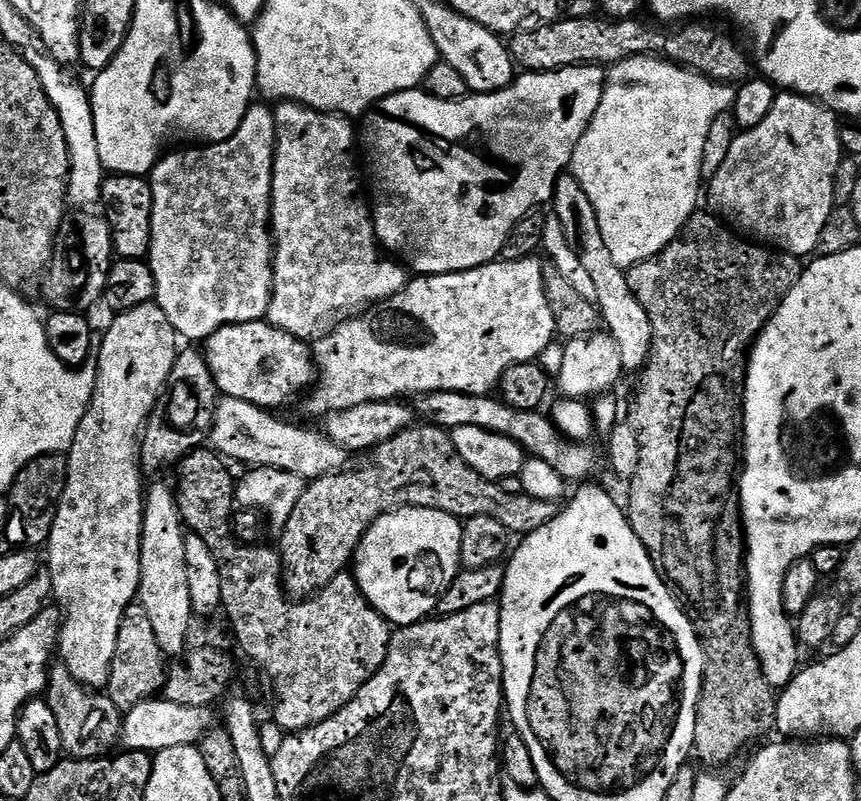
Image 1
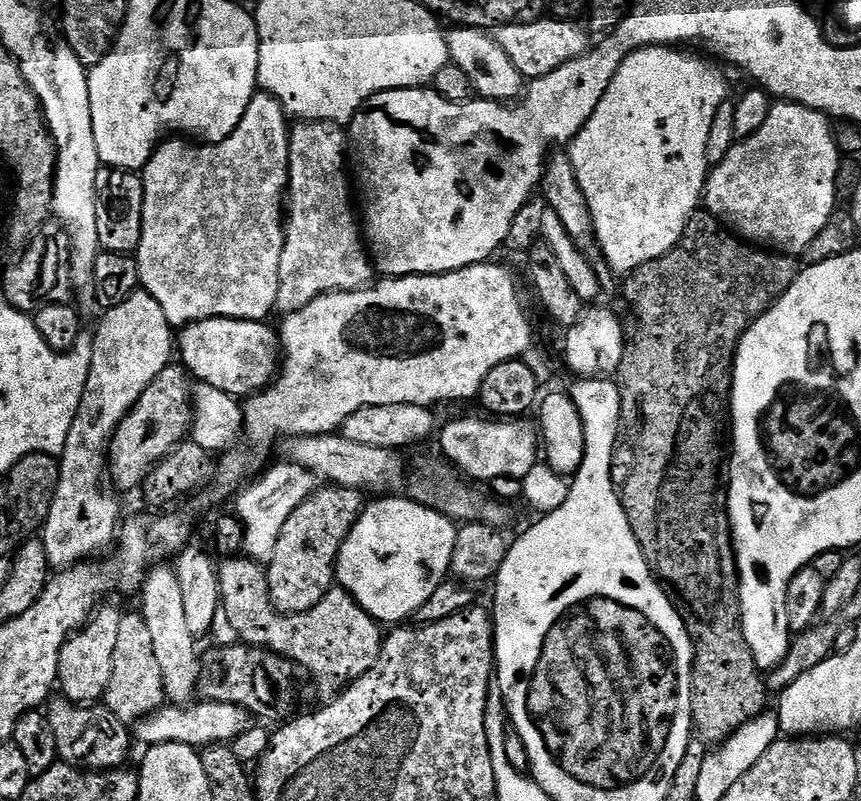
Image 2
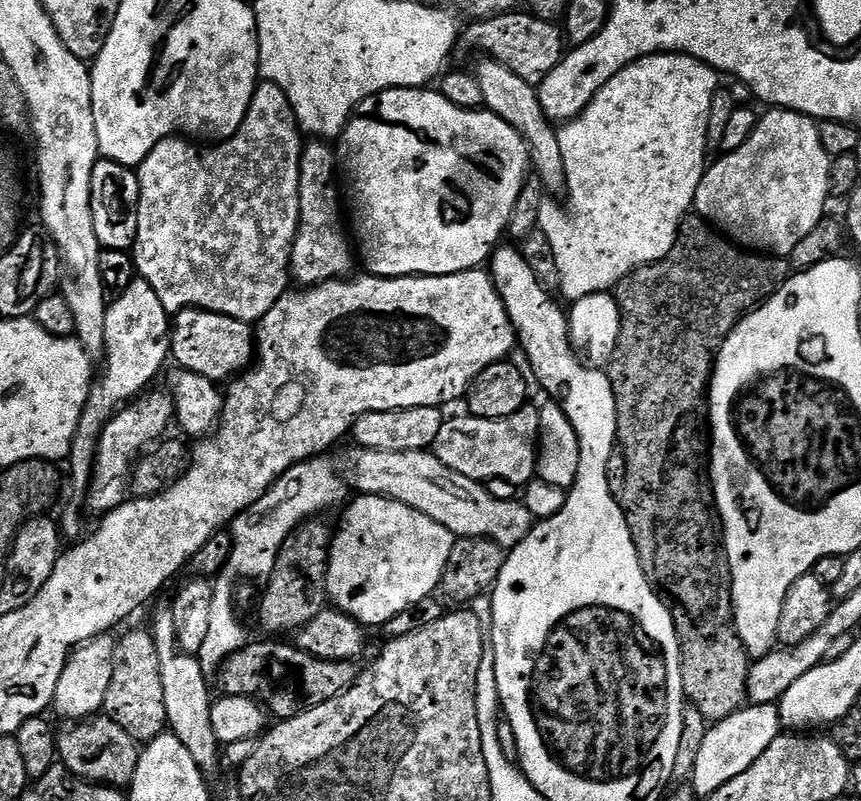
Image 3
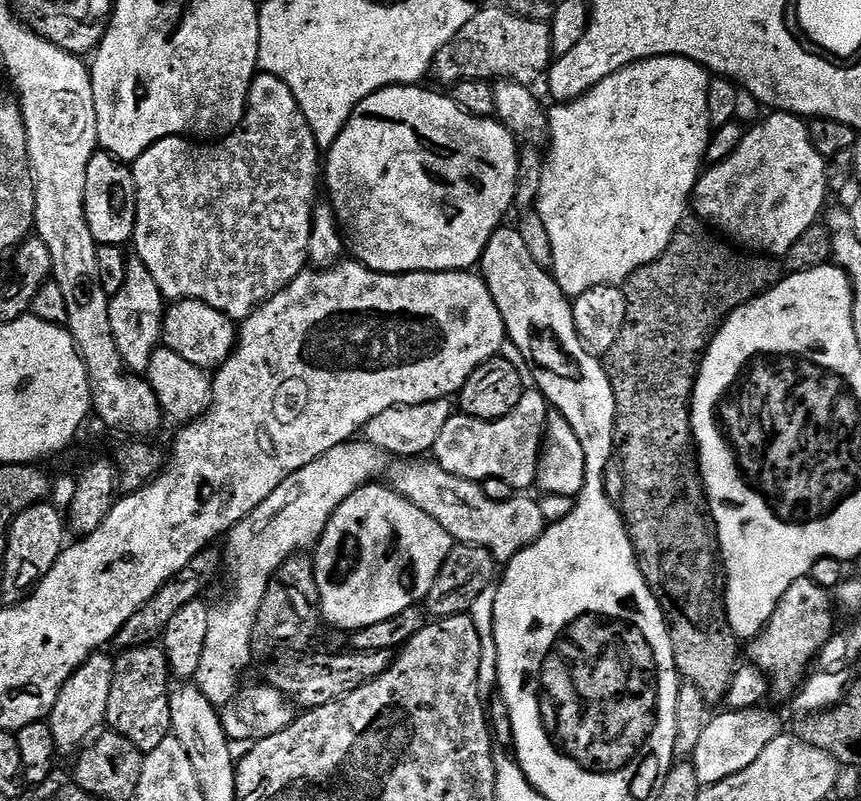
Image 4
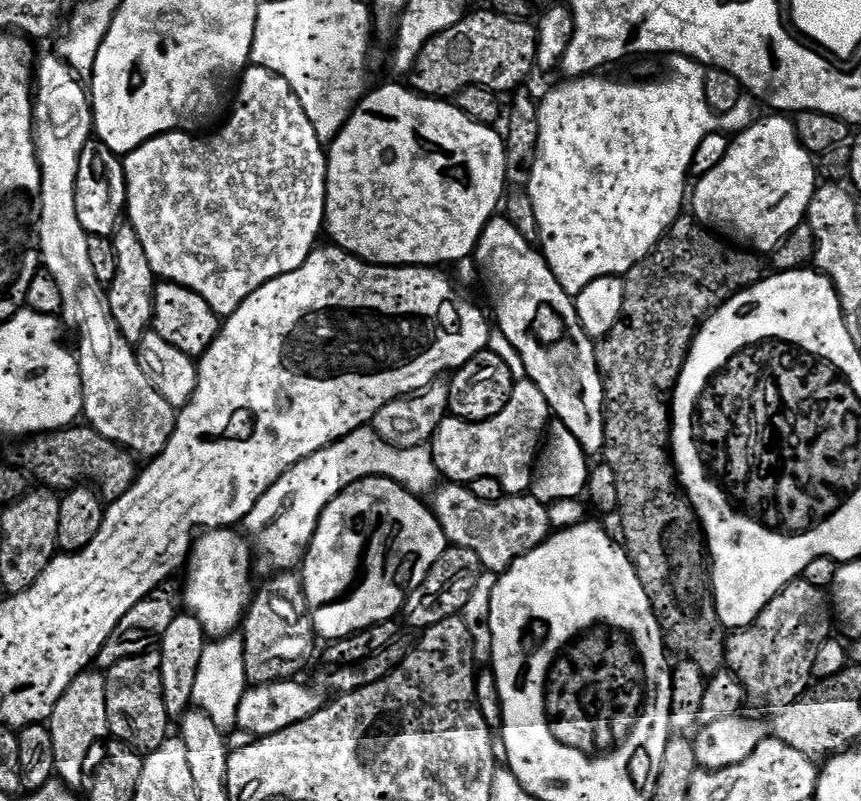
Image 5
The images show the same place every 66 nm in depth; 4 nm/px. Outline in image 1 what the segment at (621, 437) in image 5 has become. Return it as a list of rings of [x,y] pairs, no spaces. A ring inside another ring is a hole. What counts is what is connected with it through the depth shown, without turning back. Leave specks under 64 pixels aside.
[[[697,210],[691,218],[685,222],[684,229],[680,231],[672,243],[667,244],[657,256],[651,256],[649,260],[643,260],[640,264],[627,269],[630,290],[638,302],[642,302],[642,310],[650,318],[650,330],[652,331],[652,349],[648,355],[648,363],[639,373],[640,389],[636,392],[636,401],[632,404],[626,416],[627,423],[632,425],[638,436],[638,451],[642,459],[638,462],[638,474],[630,481],[632,488],[628,492],[628,504],[626,503],[626,515],[634,534],[638,534],[638,542],[648,551],[648,557],[654,562],[658,574],[672,591],[676,601],[687,614],[692,629],[700,640],[704,651],[704,685],[700,691],[700,701],[696,707],[696,729],[694,730],[695,759],[709,764],[709,769],[720,770],[723,764],[728,764],[743,748],[751,746],[755,740],[763,741],[769,731],[776,726],[776,701],[777,693],[766,682],[762,674],[762,666],[756,657],[756,651],[752,645],[752,627],[748,616],[746,603],[746,573],[744,570],[744,557],[746,555],[746,541],[744,529],[740,518],[740,493],[738,488],[738,469],[742,464],[742,389],[744,378],[748,371],[748,358],[750,349],[756,343],[756,338],[761,330],[772,321],[772,316],[778,310],[780,303],[790,294],[790,290],[798,282],[802,271],[802,260],[799,256],[781,255],[779,251],[767,246],[761,246],[755,242],[749,242],[741,238],[729,225],[725,224],[719,216],[711,211]]]

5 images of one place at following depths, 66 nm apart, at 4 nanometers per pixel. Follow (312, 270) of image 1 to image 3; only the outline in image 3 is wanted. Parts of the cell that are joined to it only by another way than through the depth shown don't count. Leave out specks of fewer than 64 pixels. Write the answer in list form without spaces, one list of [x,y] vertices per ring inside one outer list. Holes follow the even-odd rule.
[[[316,138],[305,143],[304,152],[300,156],[300,225],[295,242],[292,243],[292,266],[290,276],[297,285],[311,286],[333,278],[344,278],[353,271],[354,248],[350,243],[349,233],[346,231],[346,224],[340,221],[342,216],[342,192],[338,187],[338,156],[333,145],[323,139]]]

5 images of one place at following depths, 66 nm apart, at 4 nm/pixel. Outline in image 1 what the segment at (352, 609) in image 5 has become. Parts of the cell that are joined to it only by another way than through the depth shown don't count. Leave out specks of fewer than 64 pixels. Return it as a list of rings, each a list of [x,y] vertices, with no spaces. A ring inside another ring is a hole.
[[[399,508],[378,517],[366,530],[362,542],[356,547],[354,575],[356,585],[364,597],[383,614],[393,626],[409,628],[427,620],[440,607],[440,600],[461,571],[460,547],[462,546],[463,523],[457,517],[437,508]]]

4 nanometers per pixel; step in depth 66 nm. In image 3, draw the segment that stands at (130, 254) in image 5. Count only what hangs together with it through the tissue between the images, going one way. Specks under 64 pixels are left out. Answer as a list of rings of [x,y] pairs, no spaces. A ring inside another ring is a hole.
[[[137,279],[130,282],[130,286],[122,294],[122,298],[111,301],[106,310],[106,330],[104,331],[104,377],[93,383],[86,406],[82,410],[82,418],[78,418],[78,430],[72,439],[72,449],[66,457],[66,464],[72,467],[72,480],[80,487],[80,490],[87,489],[88,481],[92,478],[92,467],[98,450],[98,440],[106,422],[115,416],[125,404],[136,399],[149,387],[148,384],[156,375],[165,371],[170,360],[170,314],[162,306],[158,294],[154,294],[154,286],[150,282]]]

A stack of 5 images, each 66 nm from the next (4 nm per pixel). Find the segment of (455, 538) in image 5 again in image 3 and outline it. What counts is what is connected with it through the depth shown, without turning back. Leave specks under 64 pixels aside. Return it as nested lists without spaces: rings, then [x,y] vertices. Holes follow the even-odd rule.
[[[352,446],[352,449],[344,456],[344,468],[342,464],[342,475],[349,485],[352,484],[355,490],[362,496],[381,496],[402,502],[438,522],[446,530],[450,530],[453,537],[481,536],[487,540],[492,540],[499,548],[511,550],[530,534],[534,527],[534,517],[530,510],[519,499],[503,500],[494,498],[488,493],[487,487],[479,480],[466,478],[466,474],[458,474],[458,470],[450,470],[450,466],[442,466],[442,462],[436,457],[435,451],[425,450],[370,450]]]

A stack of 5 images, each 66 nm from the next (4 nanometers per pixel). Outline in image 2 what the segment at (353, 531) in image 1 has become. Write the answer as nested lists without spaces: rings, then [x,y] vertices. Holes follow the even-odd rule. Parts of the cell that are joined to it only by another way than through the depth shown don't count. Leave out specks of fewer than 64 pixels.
[[[322,486],[313,492],[310,498],[306,498],[306,502],[302,502],[302,506],[298,506],[298,510],[294,510],[294,514],[290,514],[290,518],[286,518],[286,526],[282,526],[282,534],[278,534],[278,546],[274,546],[274,554],[266,562],[268,585],[270,586],[270,598],[274,602],[274,606],[283,616],[300,616],[303,612],[314,610],[314,606],[318,606],[318,602],[322,602],[322,598],[326,598],[328,591],[334,587],[334,569],[336,567],[336,559],[340,554],[340,548],[346,542],[346,538],[350,534],[352,527],[358,522],[360,513],[364,511],[365,503],[365,497],[355,488]]]

